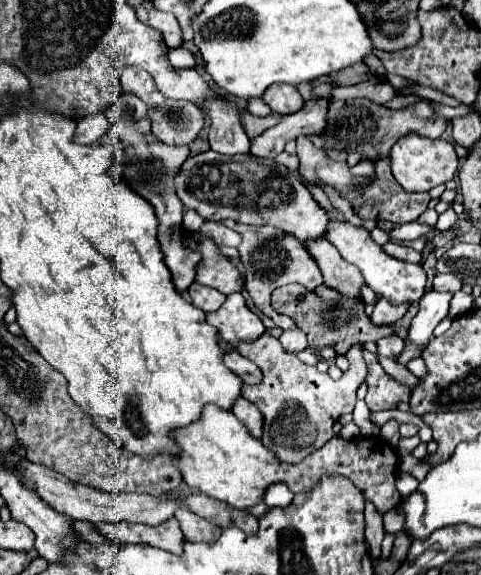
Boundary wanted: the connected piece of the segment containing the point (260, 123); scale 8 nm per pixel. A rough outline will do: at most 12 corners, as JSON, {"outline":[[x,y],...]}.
{"outline":[[240,110],[240,122],[250,140],[266,128],[276,126],[282,116],[272,112],[266,118]]}

